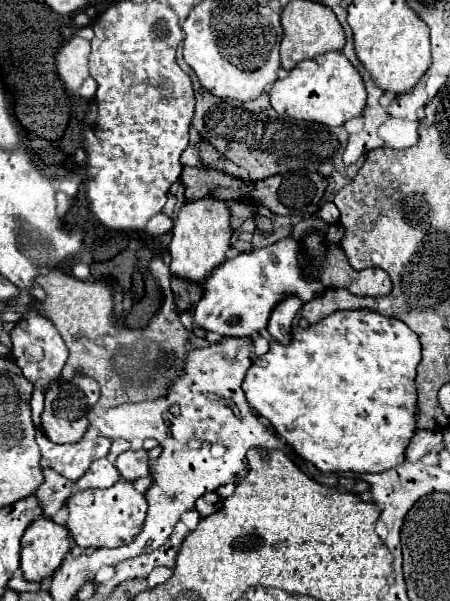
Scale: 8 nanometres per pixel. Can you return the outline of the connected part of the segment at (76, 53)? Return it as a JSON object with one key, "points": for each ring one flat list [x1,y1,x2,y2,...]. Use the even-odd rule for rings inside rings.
{"points":[[72,37,56,55,56,69,68,91,78,91,82,81,88,77,88,55,90,41]]}

